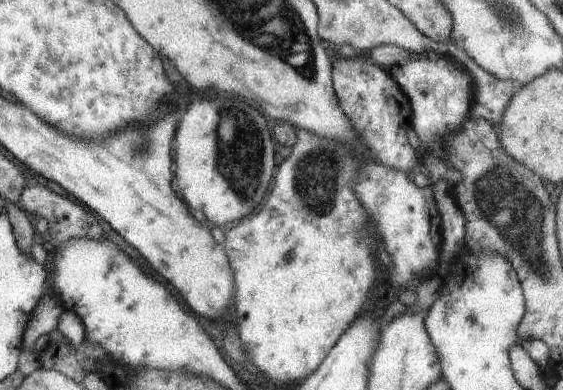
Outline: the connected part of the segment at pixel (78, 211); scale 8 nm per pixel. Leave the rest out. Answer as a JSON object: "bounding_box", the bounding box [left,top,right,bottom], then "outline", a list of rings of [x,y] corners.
{"bounding_box":[18,185,102,249],"outline":[[[32,185],[22,188],[18,205],[26,211],[26,213],[41,215],[43,223],[46,225],[48,231],[52,233],[51,243],[55,249],[62,242],[71,240],[72,238],[98,238],[102,235],[102,229],[100,229],[98,221],[96,221],[90,213],[82,209],[80,205],[69,201],[66,197],[56,194],[46,187]]]}

